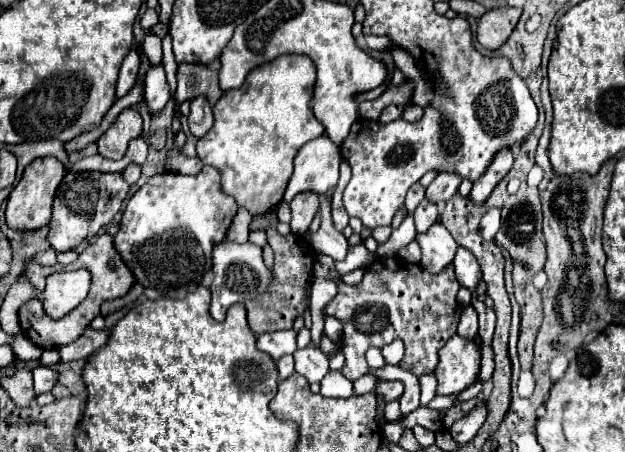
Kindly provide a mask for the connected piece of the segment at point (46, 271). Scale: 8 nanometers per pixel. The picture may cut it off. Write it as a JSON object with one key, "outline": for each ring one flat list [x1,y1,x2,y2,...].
{"outline":[[32,260,32,262,24,268,24,278,26,278,36,290,42,290,46,276,50,276,52,272,60,272,60,270,62,270,60,264,58,264,58,266,42,266,42,264,38,264,38,262]]}

